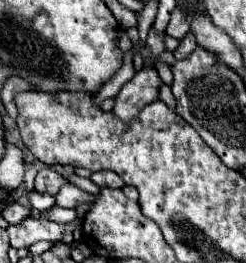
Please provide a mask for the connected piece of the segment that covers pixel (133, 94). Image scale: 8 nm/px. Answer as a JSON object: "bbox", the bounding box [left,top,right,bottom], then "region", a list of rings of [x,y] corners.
{"bbox":[113,67,161,121],"region":[[[145,67],[131,81],[127,81],[121,91],[115,97],[115,109],[113,113],[121,121],[131,121],[135,115],[149,103],[159,99],[159,89],[161,89],[161,79],[155,67]]]}

